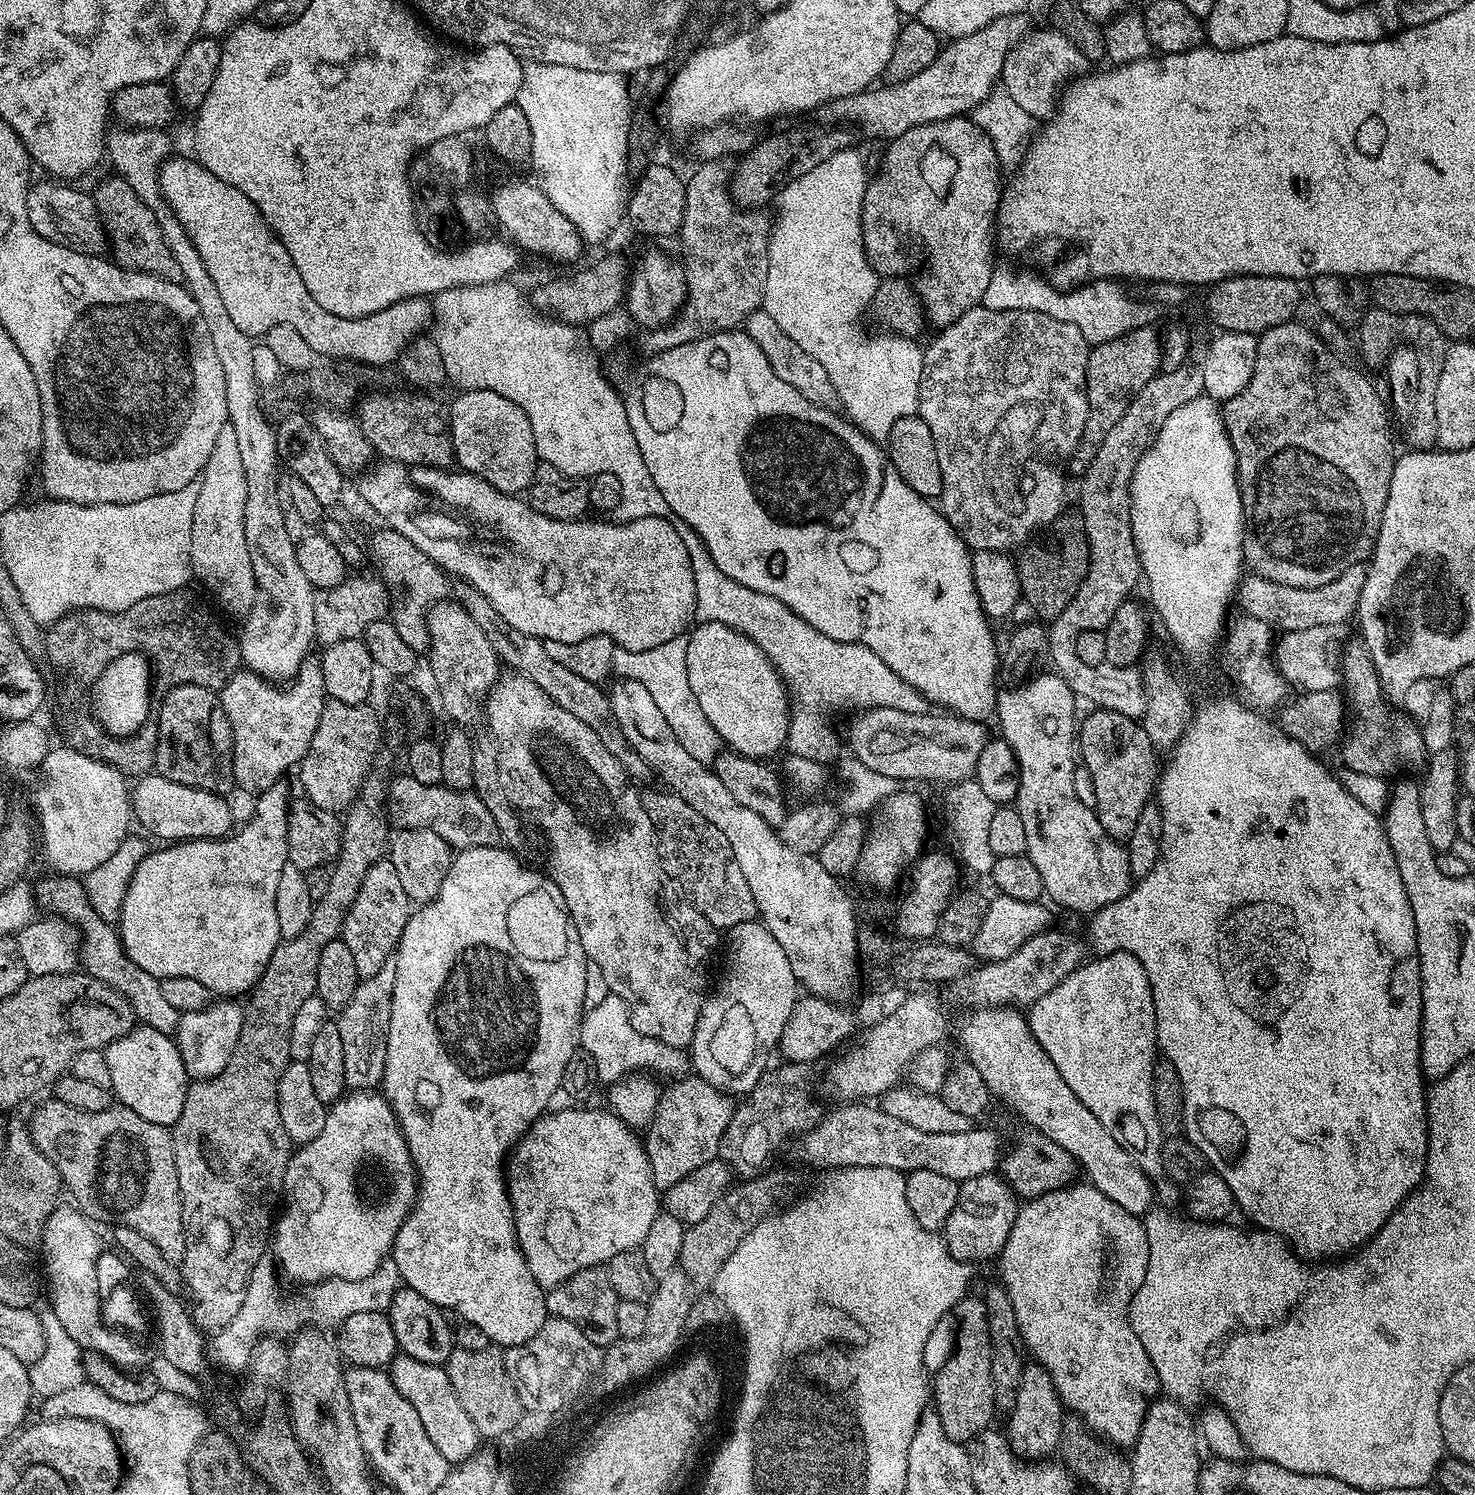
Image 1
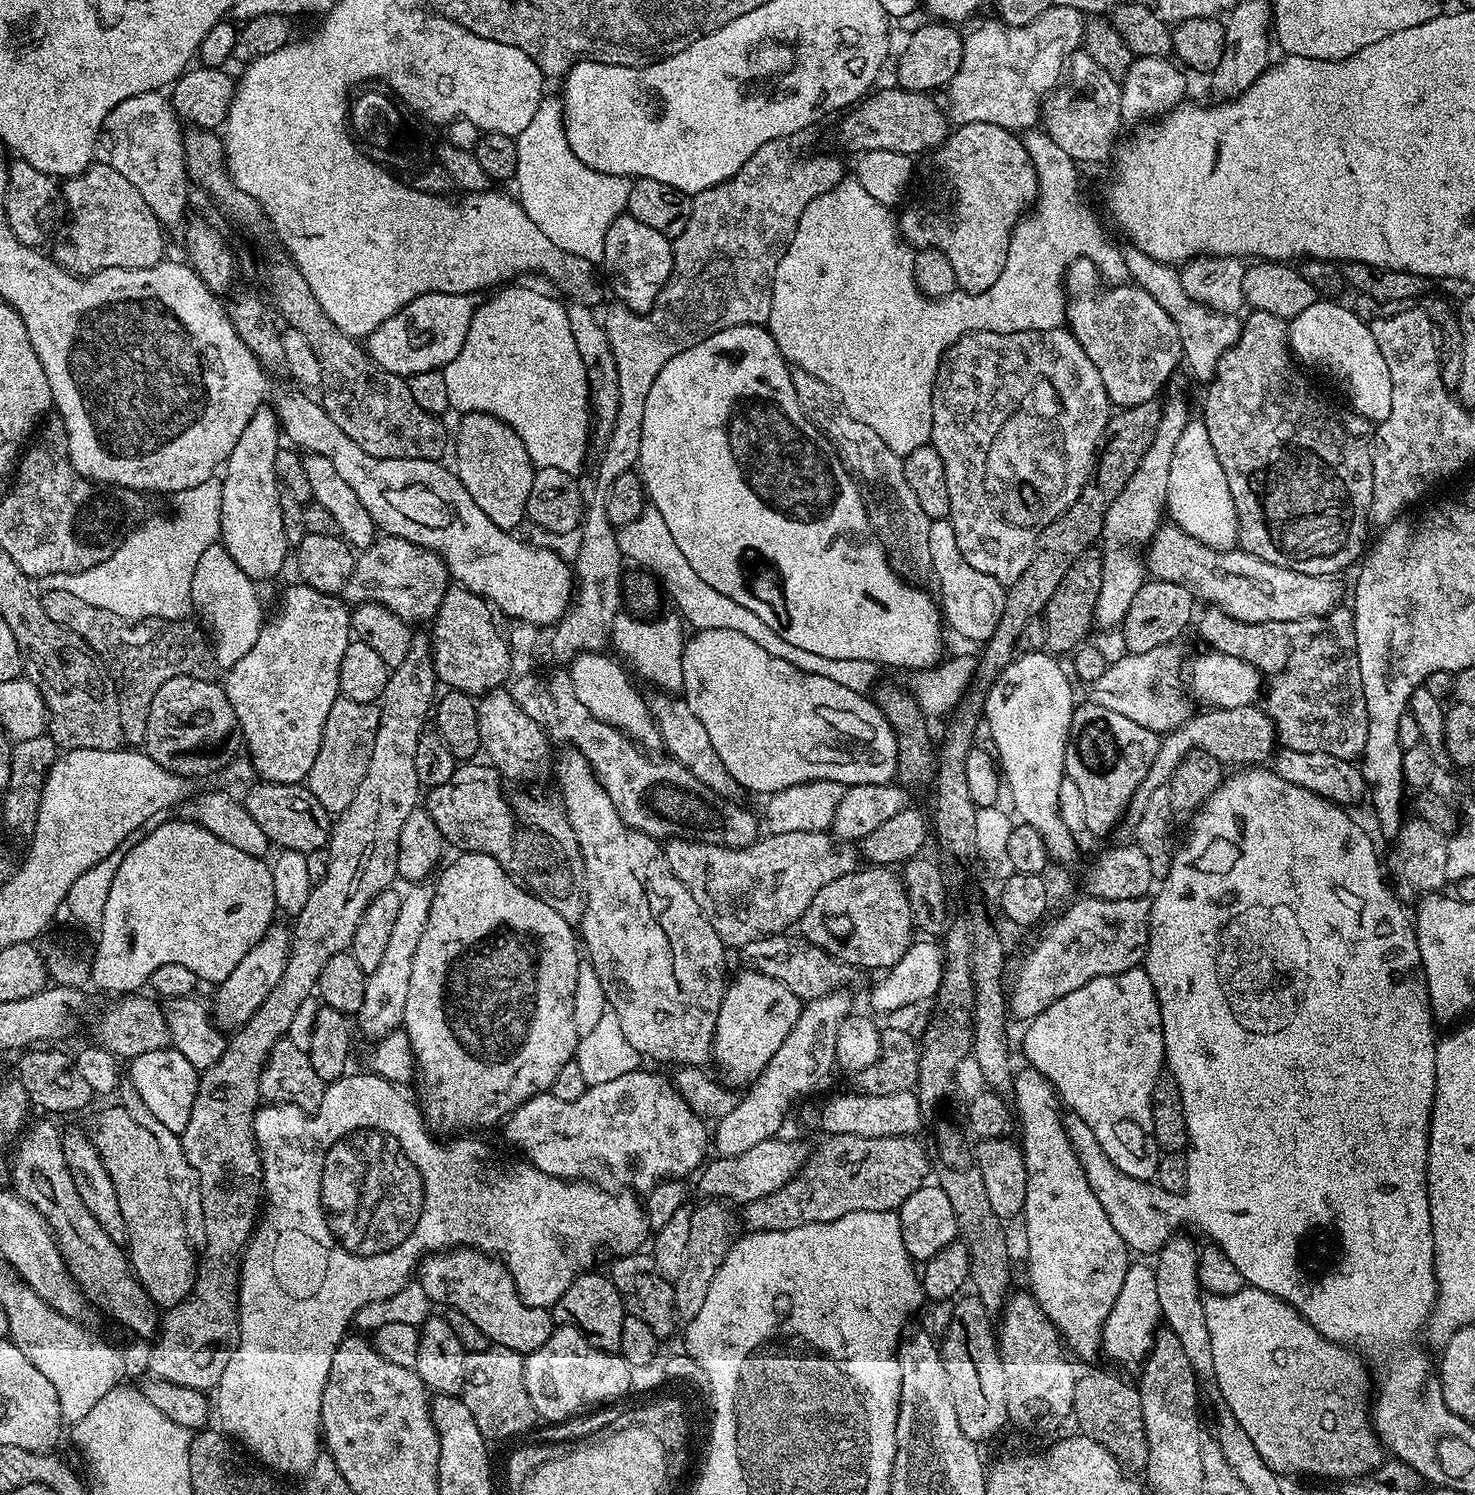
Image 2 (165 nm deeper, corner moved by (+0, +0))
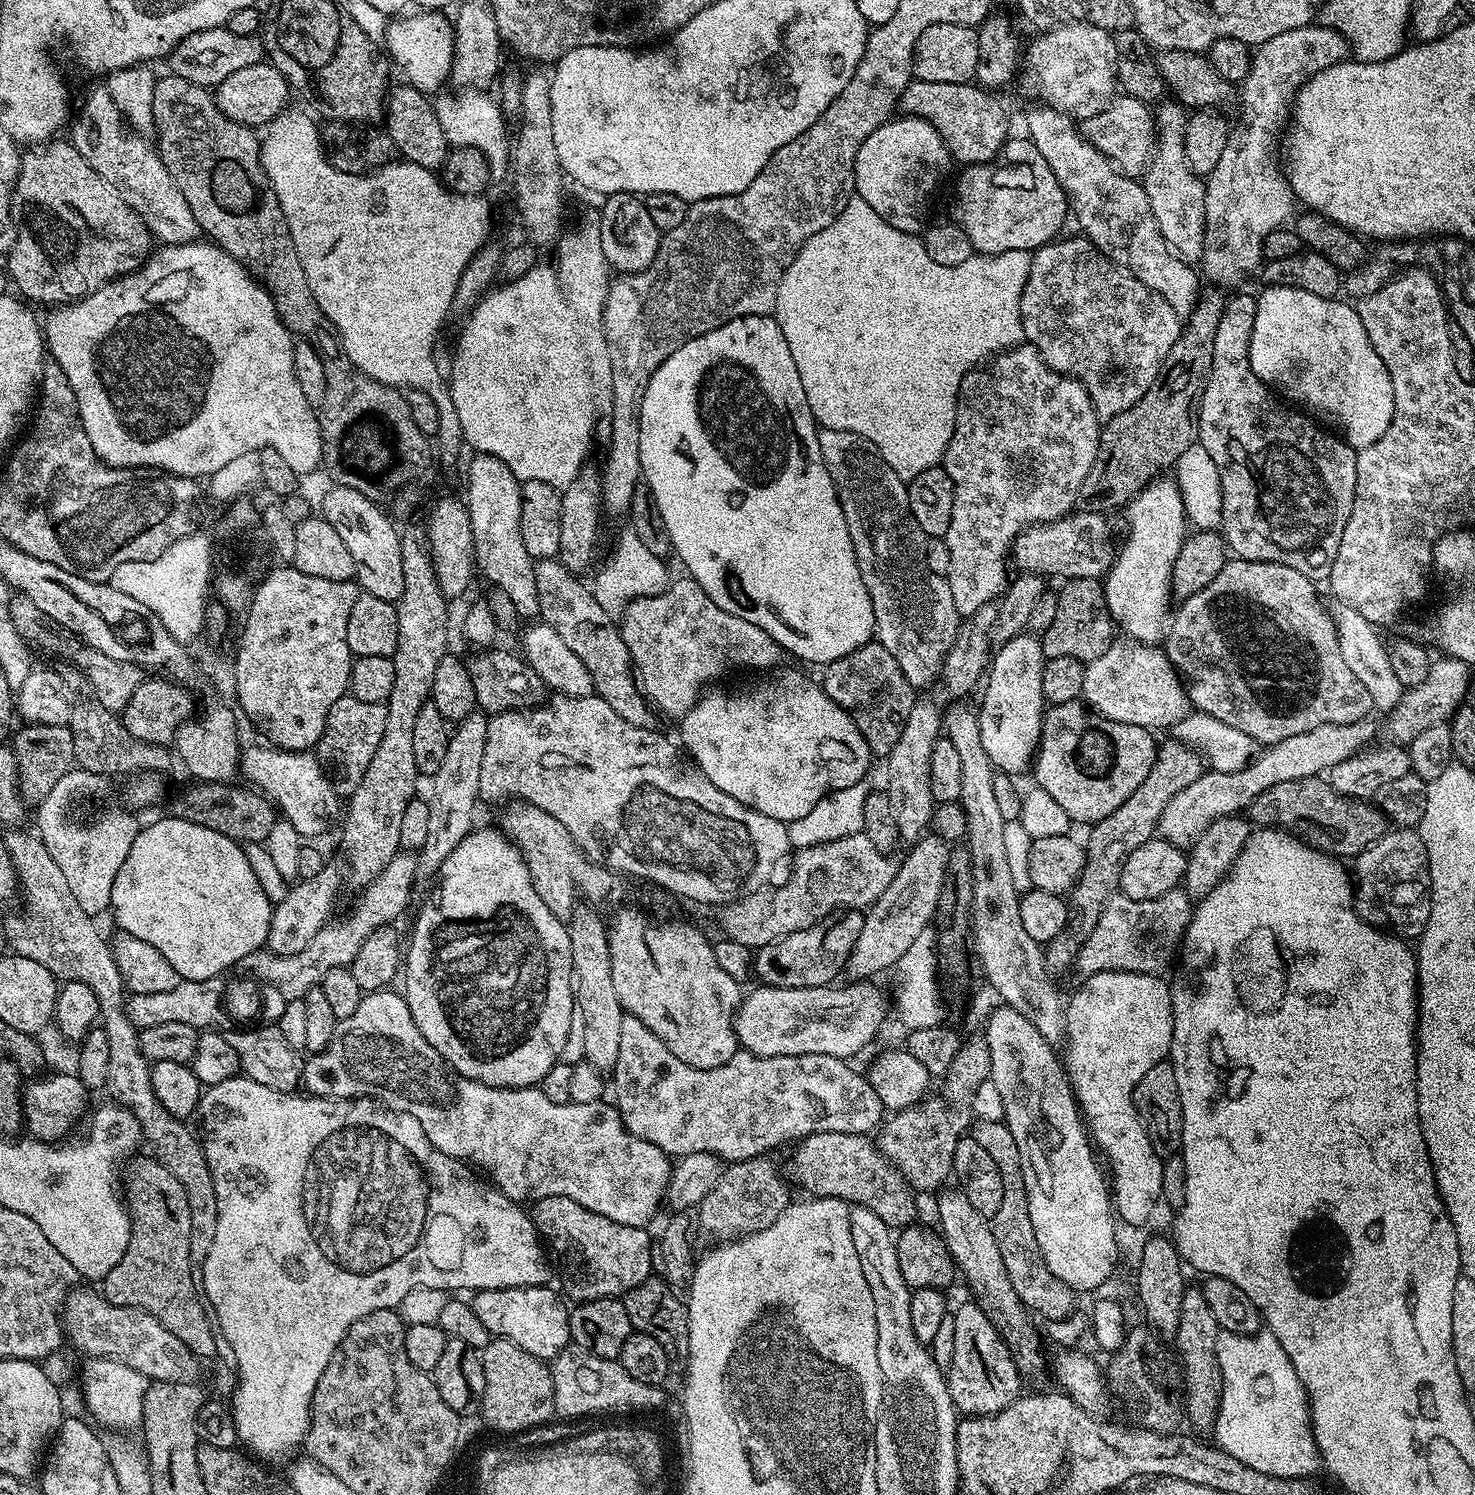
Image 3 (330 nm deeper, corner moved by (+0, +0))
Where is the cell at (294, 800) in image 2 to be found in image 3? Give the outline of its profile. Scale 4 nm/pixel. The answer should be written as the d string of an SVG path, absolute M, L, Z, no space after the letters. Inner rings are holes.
M196 782L193 785L193 788L188 788L173 798L171 815L186 822L201 824L210 830L218 830L218 834L237 842L267 841L270 830L278 819L277 809L267 796L248 786L232 788L236 786L207 782Z

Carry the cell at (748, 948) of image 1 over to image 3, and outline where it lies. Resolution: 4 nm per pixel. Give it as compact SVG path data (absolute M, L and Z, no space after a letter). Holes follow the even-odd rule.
M857 981L846 988L772 988L768 985L745 995L737 1009L733 1028L739 1045L756 1056L826 1054L853 1059L879 1032L889 1008L883 990L873 981Z

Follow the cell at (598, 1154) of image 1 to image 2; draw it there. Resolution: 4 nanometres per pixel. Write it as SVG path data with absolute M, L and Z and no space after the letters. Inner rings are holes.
M345 1074L339 1080L331 1081L325 1087L322 1102L311 1114L301 1112L293 1104L269 1103L261 1107L252 1120L252 1133L256 1136L256 1146L260 1150L262 1196L266 1203L240 1262L240 1283L236 1294L236 1303L240 1310L240 1341L232 1351L230 1362L226 1362L226 1370L222 1370L220 1383L214 1389L214 1412L215 1415L216 1412L220 1415L219 1427L229 1437L239 1441L263 1467L276 1474L289 1472L292 1476L303 1477L314 1466L317 1456L322 1452L320 1407L334 1350L355 1321L356 1311L370 1302L378 1302L390 1298L390 1294L398 1294L398 1290L402 1290L413 1279L425 1256L461 1246L474 1248L478 1252L498 1254L504 1267L512 1275L522 1302L526 1302L526 1306L531 1308L548 1310L558 1302L558 1298L562 1298L562 1294L566 1294L581 1270L591 1269L595 1265L592 1263L595 1262L600 1248L608 1247L613 1257L626 1256L630 1252L641 1251L650 1236L645 1205L641 1201L639 1204L636 1201L639 1199L631 1191L620 1190L617 1196L611 1196L606 1189L599 1188L596 1184L565 1182L559 1176L547 1176L545 1172L520 1158L503 1164L498 1157L488 1156L488 1148L480 1140L456 1140L453 1144L439 1144L436 1141L439 1139L425 1124L419 1107L413 1101L411 1104L400 1093L403 1091L397 1085L383 1080L381 1076L352 1075Z

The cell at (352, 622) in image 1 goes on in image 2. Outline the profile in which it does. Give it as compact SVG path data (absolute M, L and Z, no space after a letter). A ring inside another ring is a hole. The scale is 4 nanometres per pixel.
M384 534L357 555L356 565L350 578L346 578L342 596L352 606L377 604L386 606L386 610L398 614L398 618L403 620L428 622L438 614L449 587L448 567L439 554L414 542L406 542L406 538Z

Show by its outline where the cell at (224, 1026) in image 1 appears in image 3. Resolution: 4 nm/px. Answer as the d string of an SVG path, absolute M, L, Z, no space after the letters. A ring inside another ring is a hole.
M328 862L315 878L300 880L289 887L286 898L282 898L282 902L272 909L267 951L285 956L298 954L298 950L306 950L306 946L310 946L314 934L318 934L318 930L329 923L328 915L331 914L332 907L336 904L336 895L340 892L340 876L342 880L341 869L339 872L332 862Z

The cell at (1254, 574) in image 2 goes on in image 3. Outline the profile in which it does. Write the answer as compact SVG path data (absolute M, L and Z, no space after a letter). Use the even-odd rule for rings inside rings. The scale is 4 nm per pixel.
M1076 510L1056 520L1027 528L1012 544L1012 560L1021 567L1021 571L1030 574L1052 574L1064 580L1074 577L1101 579L1112 568L1116 553L1114 544L1112 548L1107 520L1101 513Z

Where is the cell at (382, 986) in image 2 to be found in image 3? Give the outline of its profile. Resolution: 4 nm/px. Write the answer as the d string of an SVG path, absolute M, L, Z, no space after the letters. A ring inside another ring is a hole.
M483 711L471 712L465 720L455 725L448 737L446 758L430 780L430 834L426 834L426 842L418 850L418 872L421 877L435 877L442 862L446 862L450 854L454 854L458 842L462 842L462 838L473 831L472 815L476 812L476 800L481 799L480 767L482 754L486 754L488 721L489 717Z

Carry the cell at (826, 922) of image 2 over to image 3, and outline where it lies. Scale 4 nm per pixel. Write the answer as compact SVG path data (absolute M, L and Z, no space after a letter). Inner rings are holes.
M848 910L837 924L832 924L823 932L823 927L813 926L786 934L786 938L776 940L754 952L754 976L761 985L772 988L822 987L831 985L837 975L843 973L844 964L850 958L858 942L858 934L864 925L863 915L856 910Z

